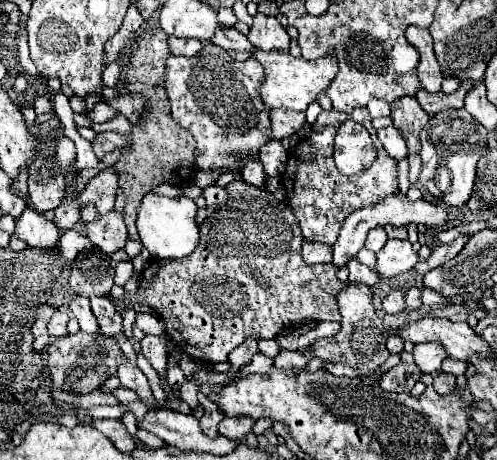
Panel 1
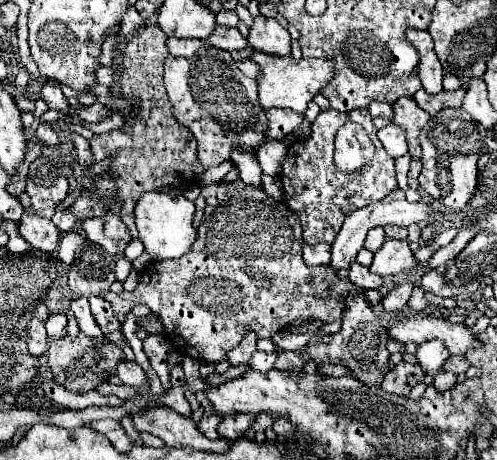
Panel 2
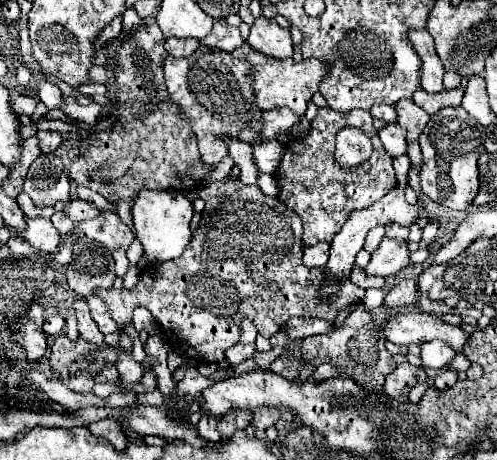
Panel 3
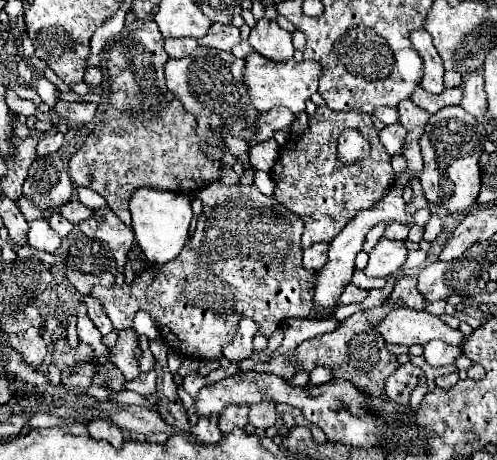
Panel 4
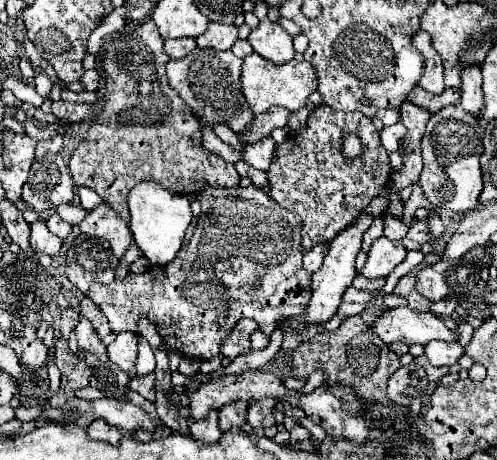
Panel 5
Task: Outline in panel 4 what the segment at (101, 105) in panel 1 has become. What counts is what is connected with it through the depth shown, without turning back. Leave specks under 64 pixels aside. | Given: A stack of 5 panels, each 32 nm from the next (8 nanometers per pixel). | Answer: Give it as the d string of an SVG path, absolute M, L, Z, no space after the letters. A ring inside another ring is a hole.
M60 100L54 106L54 112L62 118L66 118L70 124L90 124L96 118L98 104L80 104L80 102L64 102Z

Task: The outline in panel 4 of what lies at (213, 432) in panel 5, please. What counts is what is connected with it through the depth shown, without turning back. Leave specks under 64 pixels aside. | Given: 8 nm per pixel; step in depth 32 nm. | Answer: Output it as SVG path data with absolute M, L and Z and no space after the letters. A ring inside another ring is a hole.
M202 416L196 426L192 426L192 434L204 444L218 444L222 440L222 434L218 430L218 416Z

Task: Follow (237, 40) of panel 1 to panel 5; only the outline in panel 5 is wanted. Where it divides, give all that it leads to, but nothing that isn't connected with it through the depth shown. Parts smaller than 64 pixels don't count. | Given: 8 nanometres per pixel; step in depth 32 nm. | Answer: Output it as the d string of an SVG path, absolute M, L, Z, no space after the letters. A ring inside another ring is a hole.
M210 22L208 32L204 32L204 36L196 38L198 46L214 48L214 50L230 50L236 40L238 40L236 26L224 26L224 24L216 24L216 22Z

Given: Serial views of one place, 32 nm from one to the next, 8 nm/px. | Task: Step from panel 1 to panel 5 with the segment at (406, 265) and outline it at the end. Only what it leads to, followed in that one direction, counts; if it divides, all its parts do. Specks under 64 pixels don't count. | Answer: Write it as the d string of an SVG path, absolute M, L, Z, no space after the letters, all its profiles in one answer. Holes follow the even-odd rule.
M388 238L376 240L368 250L368 262L362 268L366 278L386 278L400 262L406 258L406 248L402 242L390 242Z

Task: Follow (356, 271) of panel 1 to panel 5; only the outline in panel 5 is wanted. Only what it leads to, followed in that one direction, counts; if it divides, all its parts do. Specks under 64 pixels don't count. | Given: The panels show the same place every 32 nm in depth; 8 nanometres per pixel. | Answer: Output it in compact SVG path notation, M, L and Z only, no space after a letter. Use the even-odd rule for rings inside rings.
M360 272L354 276L354 282L352 282L352 286L354 288L358 288L358 290L380 290L382 286L386 284L386 280L384 278L374 278L374 280L370 280L370 278L364 278Z

